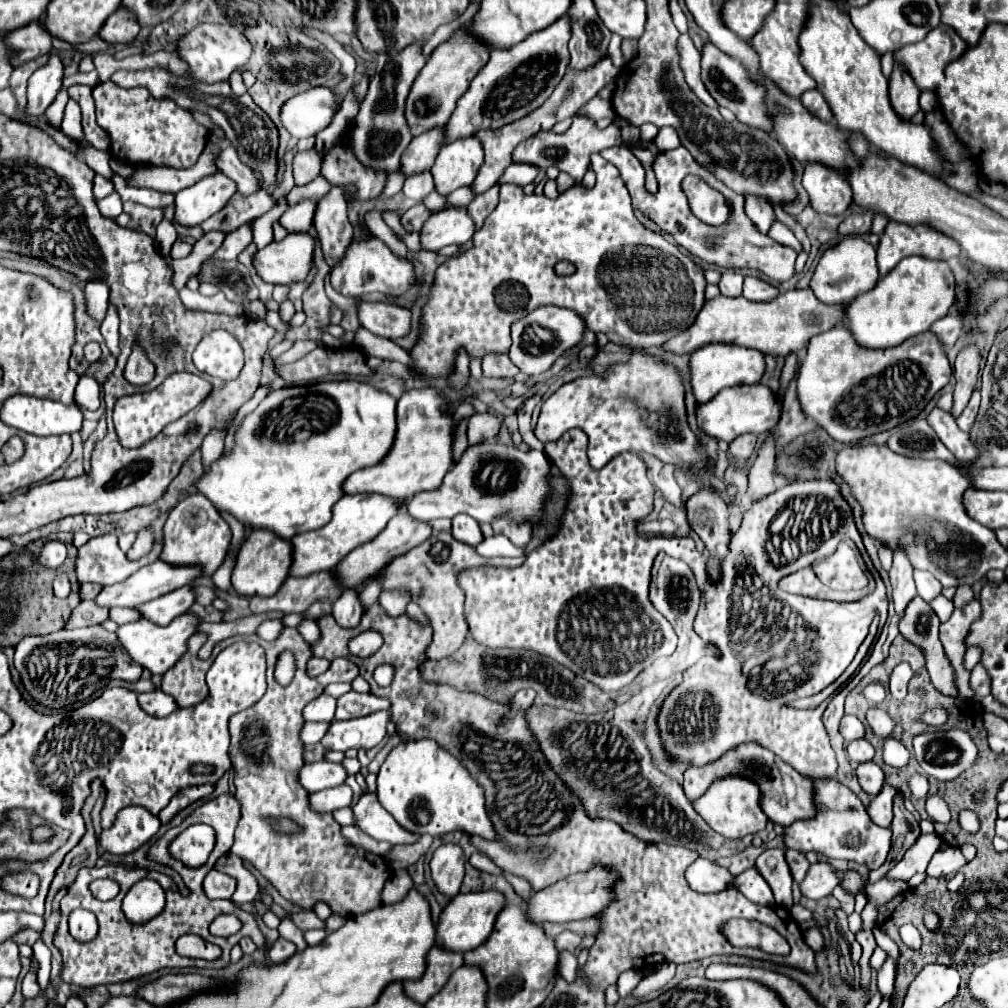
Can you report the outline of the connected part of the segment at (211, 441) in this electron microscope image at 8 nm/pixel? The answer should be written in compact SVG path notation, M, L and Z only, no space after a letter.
M233 412L233 418L231 418L231 422L229 422L229 426L225 430L219 430L219 428L217 428L217 432L211 430L209 436L203 440L201 450L203 450L203 468L205 470L209 470L209 464L221 456L223 446L225 446L225 438L227 438L227 434L229 434L235 418L237 418L237 412Z

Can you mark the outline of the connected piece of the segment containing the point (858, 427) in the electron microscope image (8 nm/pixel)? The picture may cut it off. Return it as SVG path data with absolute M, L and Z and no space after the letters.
M835 326L809 340L807 354L799 364L797 398L803 414L827 430L833 440L859 444L863 438L919 416L949 378L951 364L931 332L909 338L901 346L871 350L853 342L845 326Z

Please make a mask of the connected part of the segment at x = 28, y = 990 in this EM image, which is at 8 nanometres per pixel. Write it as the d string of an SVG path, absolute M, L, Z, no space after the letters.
M34 959L31 963L28 974L24 977L21 984L23 996L26 999L34 999L40 993L40 987L37 982L38 969L39 969L39 964L37 960Z

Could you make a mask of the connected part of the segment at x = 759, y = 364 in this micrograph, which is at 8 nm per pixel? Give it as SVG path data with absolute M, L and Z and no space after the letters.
M707 344L701 350L691 354L689 382L691 382L691 390L693 390L693 396L697 398L697 402L707 402L723 388L759 382L763 370L765 370L763 354L757 350L741 348L735 344Z

